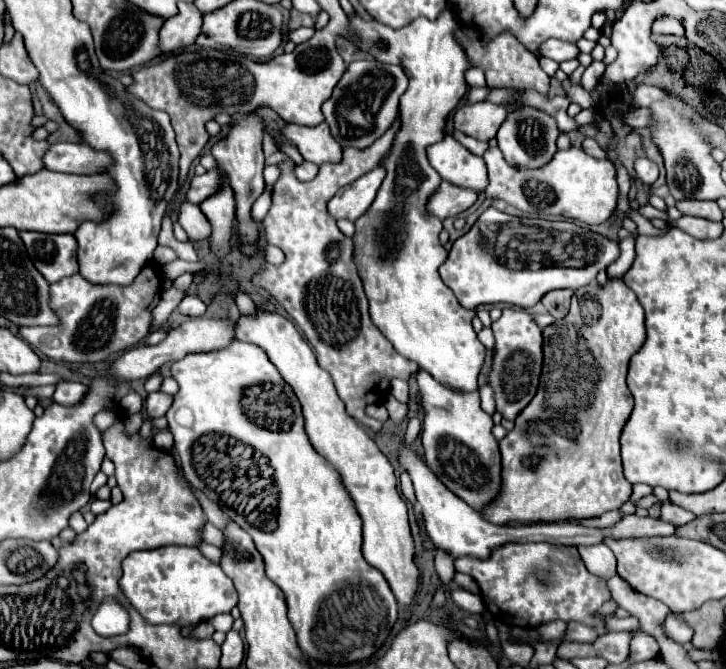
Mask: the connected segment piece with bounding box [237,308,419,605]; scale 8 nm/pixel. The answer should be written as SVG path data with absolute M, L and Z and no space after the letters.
M256 308L254 315L239 317L237 339L259 345L279 369L281 377L297 393L305 415L305 431L309 433L313 447L337 467L363 519L363 557L385 575L399 605L409 605L417 591L419 571L413 563L413 537L407 521L407 505L397 493L397 479L391 463L365 429L347 415L329 373L317 365L315 353L289 319Z

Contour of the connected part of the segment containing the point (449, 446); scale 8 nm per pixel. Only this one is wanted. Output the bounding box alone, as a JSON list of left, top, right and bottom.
[417,371,501,513]

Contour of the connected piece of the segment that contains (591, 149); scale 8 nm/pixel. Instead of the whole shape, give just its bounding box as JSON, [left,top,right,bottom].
[583,139,607,159]

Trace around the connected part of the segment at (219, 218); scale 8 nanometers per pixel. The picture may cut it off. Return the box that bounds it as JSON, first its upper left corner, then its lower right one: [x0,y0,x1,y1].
[201,177,235,257]

